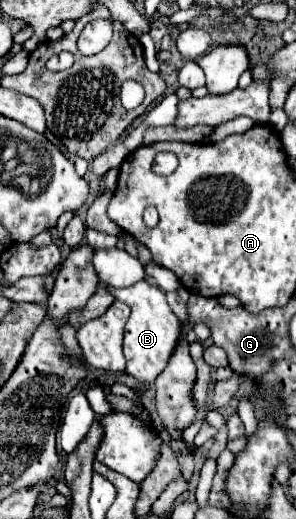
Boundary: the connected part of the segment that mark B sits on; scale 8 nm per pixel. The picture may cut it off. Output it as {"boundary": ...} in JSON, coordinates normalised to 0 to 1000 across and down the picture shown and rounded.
{"boundary":[[[490,538],[463,541],[443,553],[422,553],[422,557],[361,553],[361,561],[395,580],[443,592],[443,607],[422,626],[422,653],[416,653],[416,680],[429,688],[422,715],[476,738],[517,738],[517,730],[557,711],[557,699],[571,696],[571,688],[598,665],[611,622],[591,611],[591,603],[578,599],[578,592],[564,588],[557,565],[537,553],[497,545]]]}

